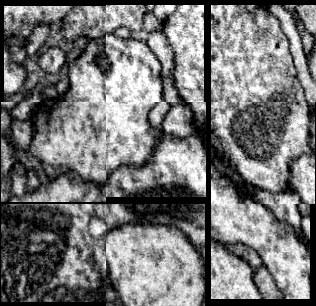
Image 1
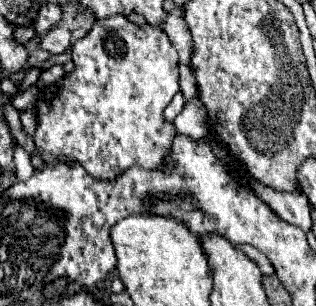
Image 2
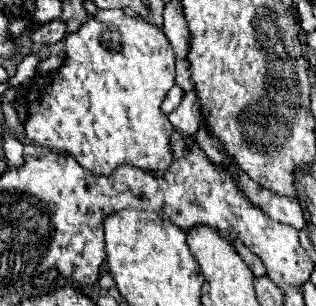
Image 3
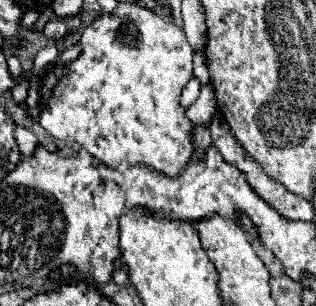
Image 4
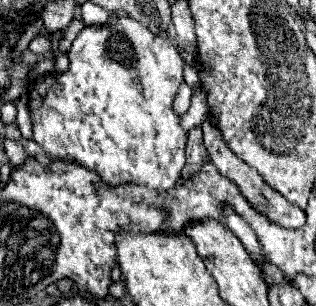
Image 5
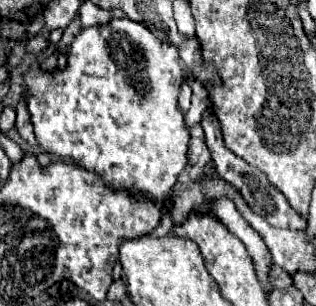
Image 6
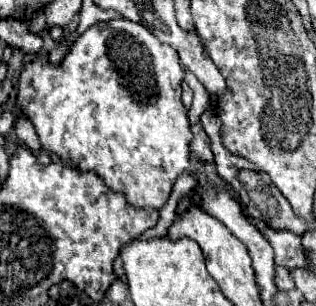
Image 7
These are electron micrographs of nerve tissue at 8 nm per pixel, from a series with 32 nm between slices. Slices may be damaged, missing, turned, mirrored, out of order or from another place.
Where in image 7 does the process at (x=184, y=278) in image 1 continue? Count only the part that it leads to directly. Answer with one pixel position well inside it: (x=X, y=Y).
(x=177, y=301)

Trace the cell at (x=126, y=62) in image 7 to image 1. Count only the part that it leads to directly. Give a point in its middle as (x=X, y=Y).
(x=101, y=122)

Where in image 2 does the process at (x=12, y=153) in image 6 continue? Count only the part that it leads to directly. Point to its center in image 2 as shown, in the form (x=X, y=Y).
(x=23, y=161)

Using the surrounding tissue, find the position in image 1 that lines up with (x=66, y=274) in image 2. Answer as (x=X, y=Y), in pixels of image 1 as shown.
(x=67, y=282)

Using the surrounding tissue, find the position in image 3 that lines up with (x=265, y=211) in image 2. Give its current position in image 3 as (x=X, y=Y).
(x=256, y=209)

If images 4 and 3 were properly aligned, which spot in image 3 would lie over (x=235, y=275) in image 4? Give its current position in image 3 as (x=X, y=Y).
(x=221, y=280)

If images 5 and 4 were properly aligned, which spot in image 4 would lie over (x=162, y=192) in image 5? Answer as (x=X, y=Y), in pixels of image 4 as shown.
(x=168, y=182)

